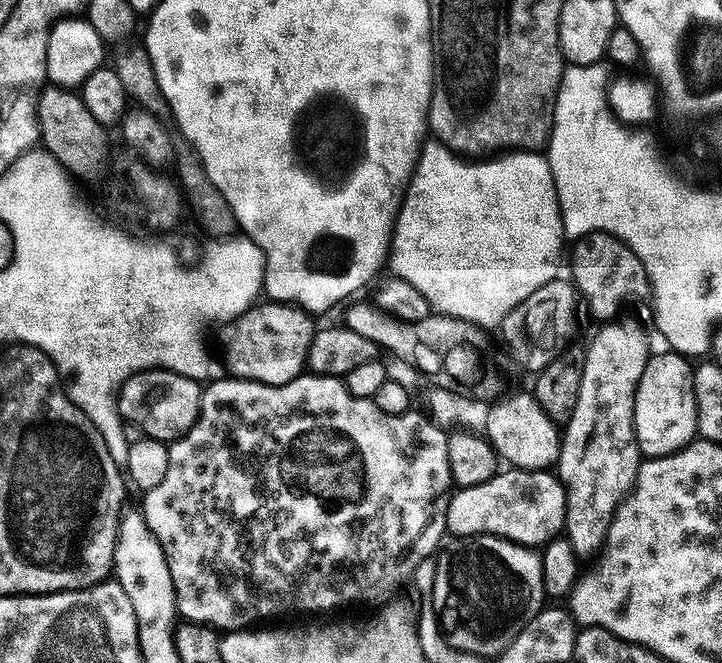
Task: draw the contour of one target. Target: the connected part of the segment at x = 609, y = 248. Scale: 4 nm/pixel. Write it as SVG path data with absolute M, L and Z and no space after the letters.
M591 232L585 236L579 237L575 241L576 244L572 248L572 273L570 279L576 286L576 291L588 303L588 308L592 311L592 316L599 322L608 322L613 319L612 316L619 308L620 303L623 302L627 296L640 296L649 291L650 285L648 282L648 275L642 266L642 262L638 258L638 254L634 254L634 250L630 250L618 238L614 238L605 232Z

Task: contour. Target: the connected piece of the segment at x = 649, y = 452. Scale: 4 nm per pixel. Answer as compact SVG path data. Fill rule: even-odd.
M671 350L649 355L634 394L636 441L645 457L669 456L697 439L694 371L689 357Z

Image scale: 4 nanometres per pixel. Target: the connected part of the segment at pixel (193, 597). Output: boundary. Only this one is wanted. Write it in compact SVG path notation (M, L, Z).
M301 374L294 377L290 382L282 386L273 384L263 384L257 380L241 380L239 378L216 378L211 381L201 391L200 394L200 413L190 426L186 435L179 436L177 440L168 444L170 462L168 463L166 474L162 477L162 482L154 486L154 490L143 493L144 508L142 515L148 524L148 529L154 534L158 546L162 548L162 554L166 558L166 566L170 566L170 578L174 582L176 591L176 610L185 621L202 624L213 630L223 630L224 632L239 632L251 629L261 622L268 622L271 616L288 616L291 612L328 612L331 608L340 608L343 604L376 604L388 602L393 599L394 593L406 580L410 579L416 572L416 567L435 550L440 544L440 539L446 536L448 523L446 514L448 513L448 502L454 491L452 475L450 474L450 458L446 454L449 433L440 425L436 424L423 411L409 410L402 414L386 414L386 410L378 410L378 406L370 398L358 398L350 394L350 390L344 385L343 379L338 376L317 376L315 374Z

